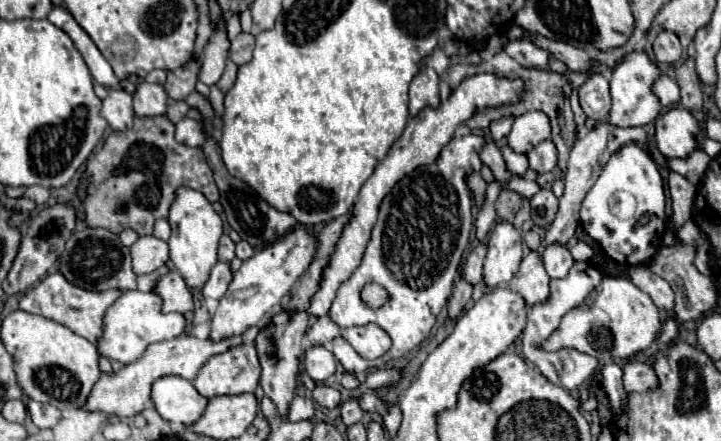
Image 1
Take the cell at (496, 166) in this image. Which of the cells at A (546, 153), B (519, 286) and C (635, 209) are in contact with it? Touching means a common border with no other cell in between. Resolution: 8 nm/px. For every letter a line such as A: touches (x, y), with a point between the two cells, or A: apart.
A: apart
B: apart
C: apart

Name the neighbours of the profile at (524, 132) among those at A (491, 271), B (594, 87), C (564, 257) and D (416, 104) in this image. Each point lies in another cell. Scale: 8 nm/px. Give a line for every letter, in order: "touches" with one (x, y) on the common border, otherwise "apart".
A: apart
B: apart
C: apart
D: apart

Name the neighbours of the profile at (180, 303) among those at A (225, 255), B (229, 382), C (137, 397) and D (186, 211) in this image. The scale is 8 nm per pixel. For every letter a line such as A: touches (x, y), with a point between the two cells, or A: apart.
A: apart
B: apart
C: apart
D: touches (183, 279)

